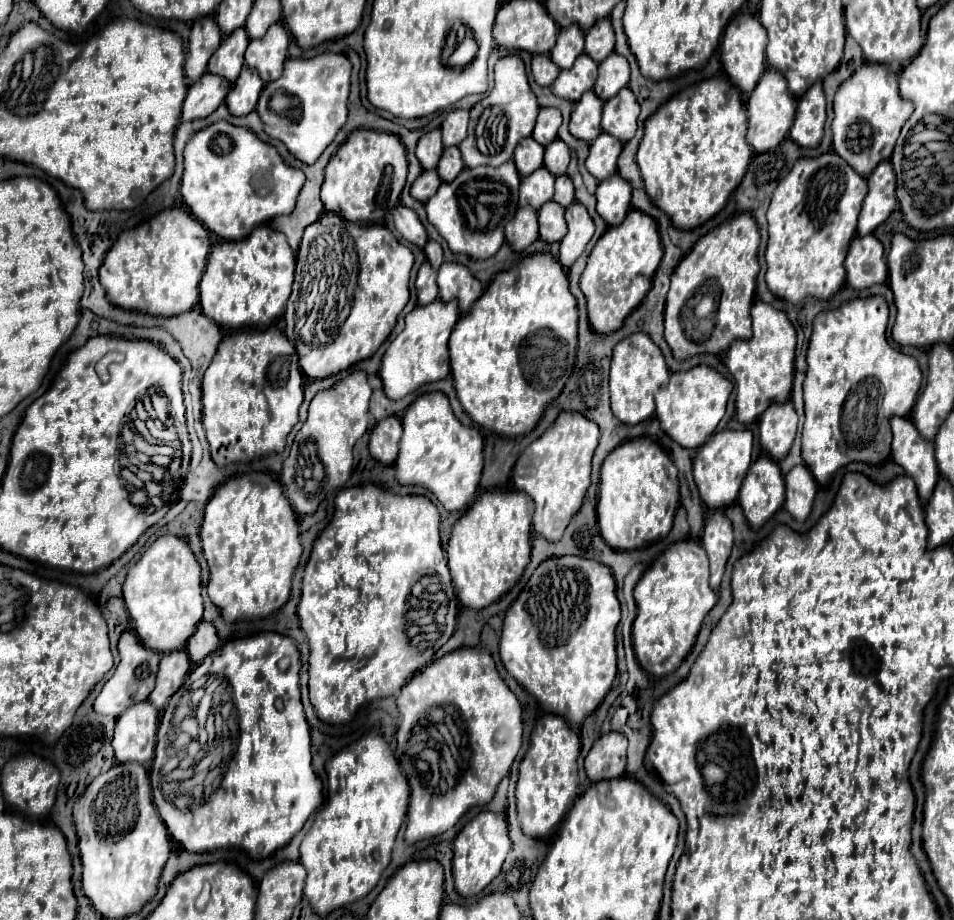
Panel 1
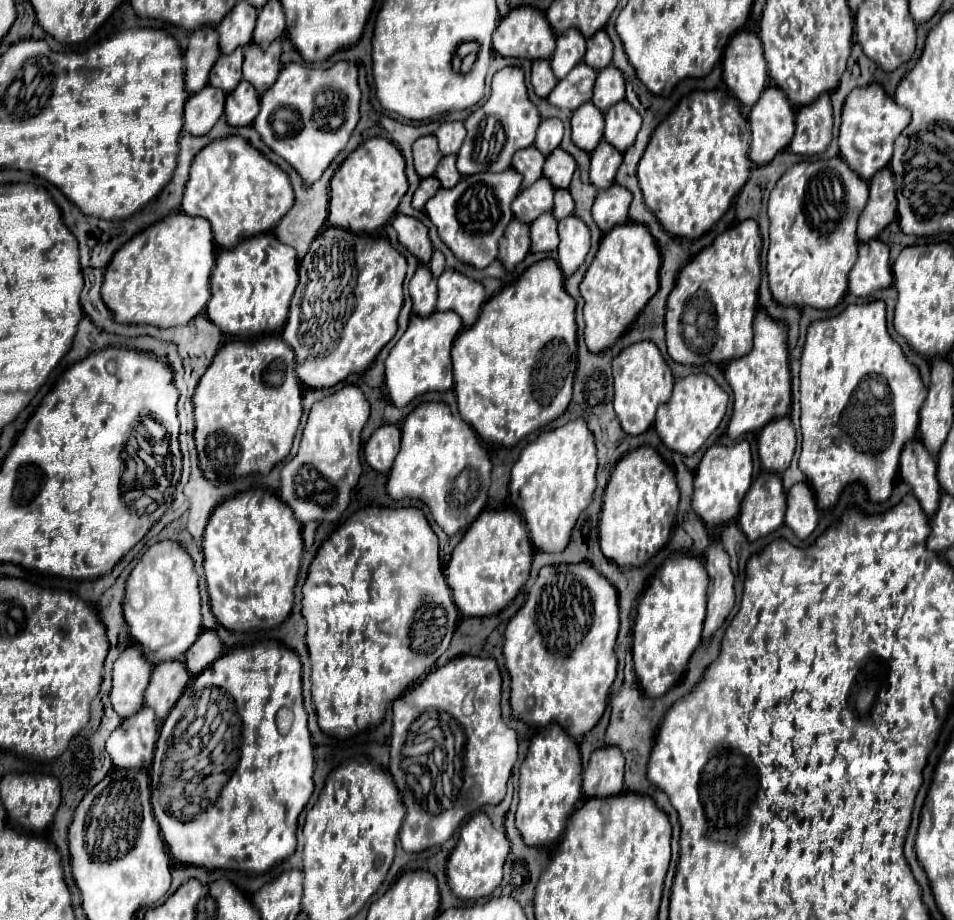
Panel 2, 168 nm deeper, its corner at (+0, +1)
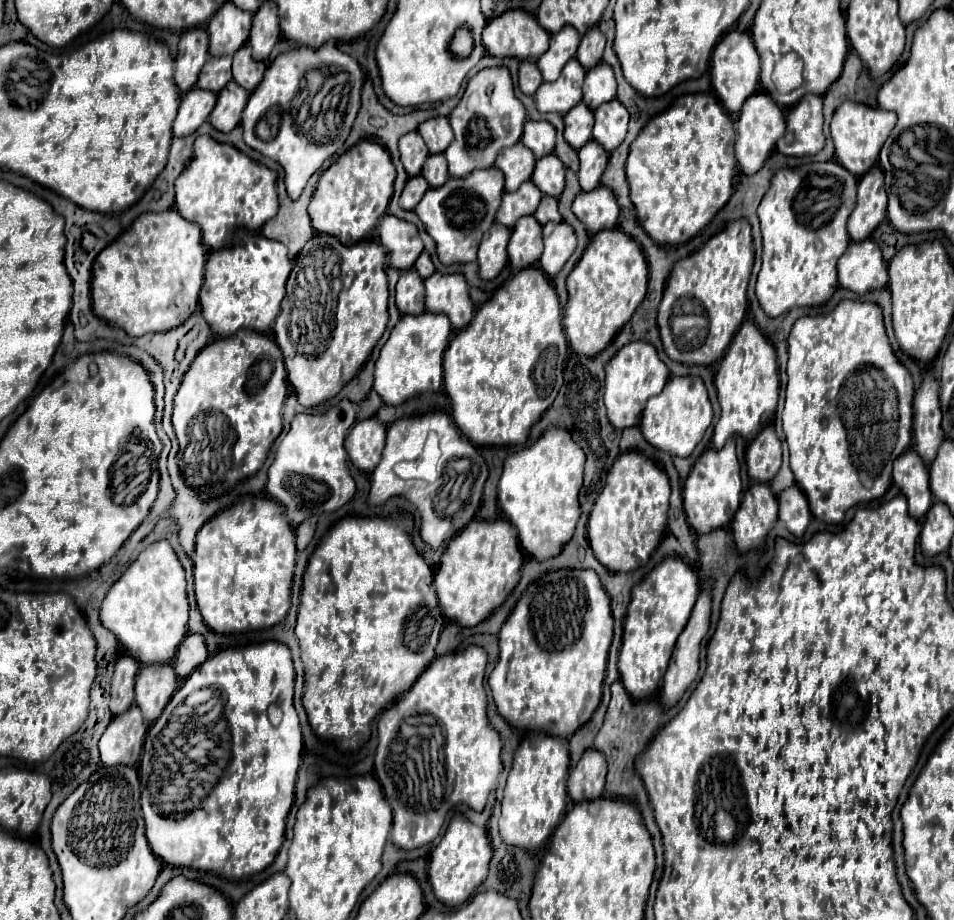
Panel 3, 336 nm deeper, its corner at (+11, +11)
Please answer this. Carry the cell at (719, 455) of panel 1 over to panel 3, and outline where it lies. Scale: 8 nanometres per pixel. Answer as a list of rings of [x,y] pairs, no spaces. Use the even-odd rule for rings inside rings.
[[[728,439],[726,445],[716,451],[708,449],[704,451],[698,461],[694,463],[690,475],[686,477],[684,483],[684,511],[686,517],[696,533],[708,533],[716,527],[728,527],[734,513],[738,511],[740,505],[740,463],[736,459],[736,443],[734,439]]]

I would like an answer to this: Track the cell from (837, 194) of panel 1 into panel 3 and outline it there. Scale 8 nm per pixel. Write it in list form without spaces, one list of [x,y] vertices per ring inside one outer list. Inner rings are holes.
[[[836,161],[780,169],[764,195],[758,217],[764,253],[756,279],[756,297],[768,317],[792,307],[822,305],[838,287],[836,261],[850,243],[846,223],[856,205],[858,179]]]

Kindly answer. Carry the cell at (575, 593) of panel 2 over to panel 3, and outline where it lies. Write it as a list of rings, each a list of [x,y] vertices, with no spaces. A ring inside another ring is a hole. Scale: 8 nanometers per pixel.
[[[558,569],[558,571],[550,571],[544,573],[542,577],[538,577],[536,581],[532,581],[528,585],[528,589],[522,593],[522,597],[518,599],[518,603],[514,605],[512,613],[508,615],[506,623],[502,625],[500,633],[498,633],[498,647],[500,647],[500,659],[498,665],[494,667],[488,685],[492,691],[492,699],[496,703],[498,713],[512,725],[518,729],[542,729],[546,733],[554,733],[554,737],[562,737],[568,739],[574,735],[574,731],[578,727],[582,727],[592,713],[596,711],[600,699],[602,699],[602,683],[604,683],[604,673],[606,673],[606,661],[608,661],[608,649],[612,643],[612,635],[614,635],[614,625],[612,625],[612,611],[610,611],[610,597],[608,593],[602,589],[598,575],[590,569]]]

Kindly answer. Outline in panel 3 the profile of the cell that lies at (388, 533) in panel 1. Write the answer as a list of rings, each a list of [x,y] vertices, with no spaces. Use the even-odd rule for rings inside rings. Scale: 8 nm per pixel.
[[[410,515],[346,517],[334,523],[314,549],[302,577],[296,637],[306,673],[304,709],[310,727],[320,737],[342,737],[346,747],[358,749],[370,737],[372,719],[394,703],[434,659],[444,615],[434,589],[434,573],[412,541]]]

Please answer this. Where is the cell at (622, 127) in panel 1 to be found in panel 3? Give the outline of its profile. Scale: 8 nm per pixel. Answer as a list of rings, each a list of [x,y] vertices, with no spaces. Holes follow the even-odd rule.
[[[612,99],[604,105],[600,105],[596,111],[596,125],[594,125],[594,139],[604,145],[608,153],[612,153],[626,137],[628,129],[628,111],[626,107],[618,101]]]

